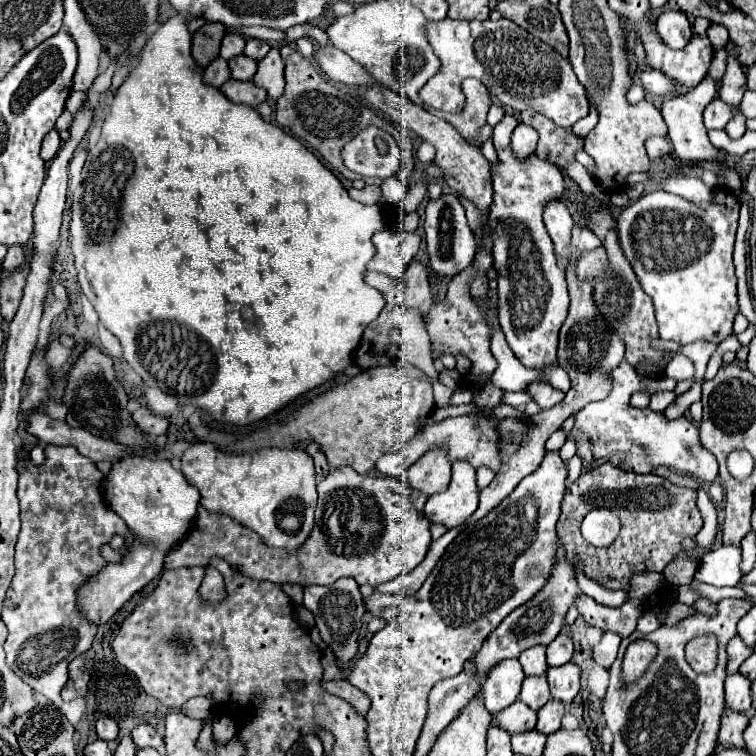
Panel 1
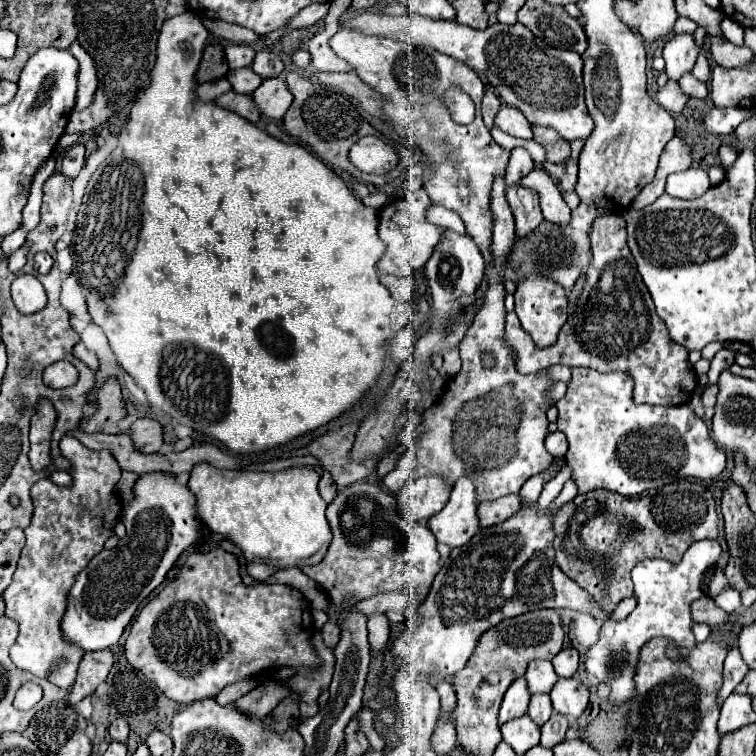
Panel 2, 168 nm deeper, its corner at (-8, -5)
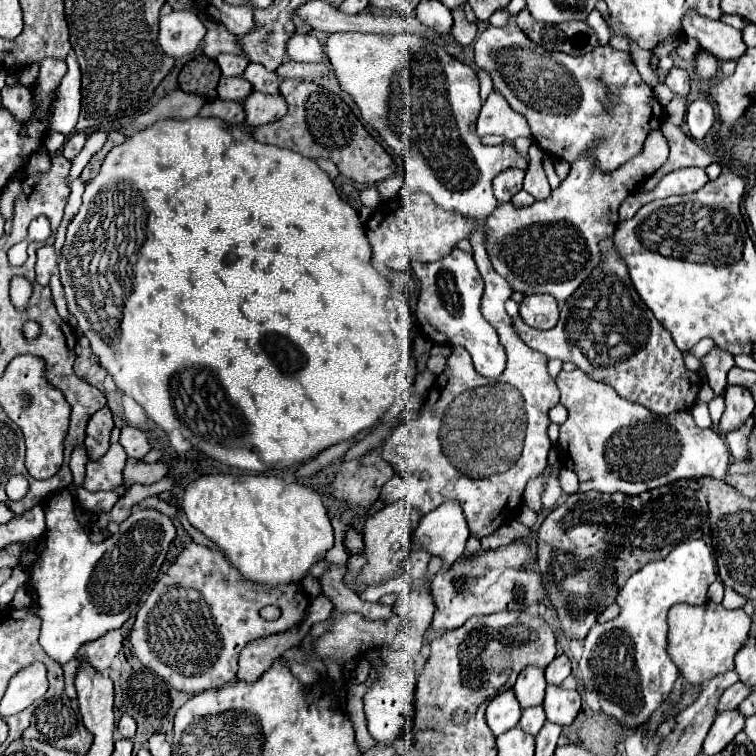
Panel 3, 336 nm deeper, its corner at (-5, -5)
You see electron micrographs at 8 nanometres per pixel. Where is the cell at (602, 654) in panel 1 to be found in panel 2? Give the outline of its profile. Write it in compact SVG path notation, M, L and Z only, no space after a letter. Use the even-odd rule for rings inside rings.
M718 539L694 541L688 551L684 553L680 563L670 563L662 559L646 559L640 561L632 569L632 581L634 581L634 597L636 597L636 609L620 623L608 619L602 623L600 629L600 641L588 651L584 667L588 675L596 675L596 679L610 689L610 701L614 705L628 703L632 695L636 695L634 685L634 673L640 649L656 637L674 639L680 647L692 647L696 645L694 633L692 633L692 617L690 617L690 605L692 601L704 597L704 577L706 571L714 569L716 561L721 554L721 546Z

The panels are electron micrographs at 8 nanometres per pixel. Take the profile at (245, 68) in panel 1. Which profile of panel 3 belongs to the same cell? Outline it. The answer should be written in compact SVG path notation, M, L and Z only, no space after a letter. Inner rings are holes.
M221 77L217 95L225 101L243 101L253 91L253 85L249 85L243 77Z

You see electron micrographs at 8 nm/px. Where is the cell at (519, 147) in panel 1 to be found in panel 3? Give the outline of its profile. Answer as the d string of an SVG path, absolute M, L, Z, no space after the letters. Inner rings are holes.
M509 167L505 171L501 171L495 179L493 179L493 191L495 191L495 197L499 201L511 201L511 197L521 191L523 187L523 177L525 177L525 171L523 169L517 169L517 167Z

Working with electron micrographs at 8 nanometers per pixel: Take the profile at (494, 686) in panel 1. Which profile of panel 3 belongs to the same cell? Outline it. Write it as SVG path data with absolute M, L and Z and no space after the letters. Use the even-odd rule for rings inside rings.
M509 689L509 691L503 691L499 693L491 703L489 703L489 709L487 709L487 725L489 729L493 731L493 735L501 735L509 729L513 729L519 719L521 719L521 705L515 697L515 693Z

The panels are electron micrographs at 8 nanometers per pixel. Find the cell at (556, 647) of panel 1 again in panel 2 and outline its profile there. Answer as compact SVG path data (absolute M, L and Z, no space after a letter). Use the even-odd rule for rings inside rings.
M572 647L562 649L554 659L552 659L554 671L558 677L572 677L578 669L578 651Z

